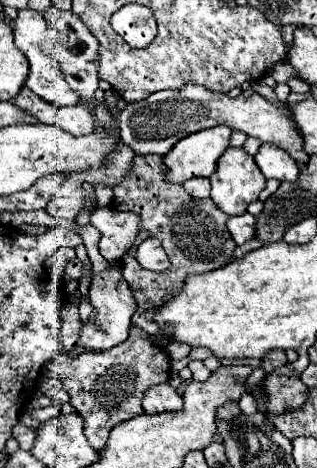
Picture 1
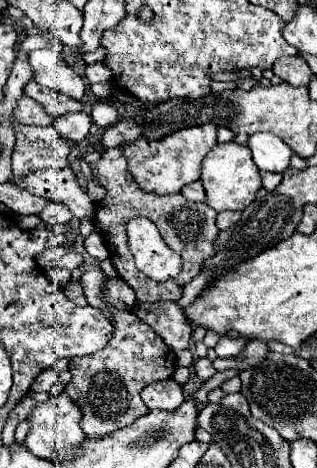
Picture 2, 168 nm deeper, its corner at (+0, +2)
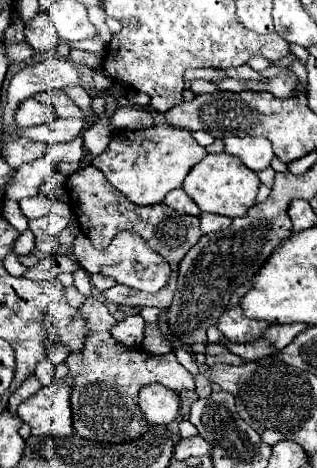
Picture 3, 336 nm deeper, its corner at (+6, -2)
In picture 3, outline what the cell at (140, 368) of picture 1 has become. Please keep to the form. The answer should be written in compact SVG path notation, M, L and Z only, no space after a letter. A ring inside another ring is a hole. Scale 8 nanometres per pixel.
M87 298L85 306L81 308L85 324L89 324L89 340L85 340L85 348L71 353L65 360L69 374L73 380L71 392L71 410L73 410L73 430L77 438L93 440L93 442L109 442L109 444L123 444L135 438L141 438L149 432L149 422L143 418L141 408L137 404L137 394L141 386L149 382L161 382L171 390L193 390L195 380L193 376L177 362L175 354L161 354L149 356L143 350L127 348L111 336L111 328L115 318L107 310L105 302L97 298Z

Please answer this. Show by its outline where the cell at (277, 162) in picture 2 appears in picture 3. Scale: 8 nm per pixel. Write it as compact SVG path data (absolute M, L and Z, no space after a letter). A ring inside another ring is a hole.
M225 138L225 152L231 156L237 156L239 160L245 162L247 168L251 168L253 172L259 172L263 168L267 168L271 164L273 148L269 144L269 140L265 138Z

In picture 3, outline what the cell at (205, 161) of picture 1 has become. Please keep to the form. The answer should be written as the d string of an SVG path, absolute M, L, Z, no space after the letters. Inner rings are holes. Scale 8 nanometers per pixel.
M153 126L153 128L145 128L145 130L135 130L135 132L117 132L115 138L111 140L111 144L107 146L107 150L93 160L93 166L97 170L101 170L105 174L105 178L111 182L111 186L119 192L123 192L123 196L137 204L137 206L153 206L163 202L163 198L175 190L181 188L185 176L189 174L189 170L203 158L207 156L205 148L199 146L195 142L195 138L191 136L189 130L179 130L173 126Z

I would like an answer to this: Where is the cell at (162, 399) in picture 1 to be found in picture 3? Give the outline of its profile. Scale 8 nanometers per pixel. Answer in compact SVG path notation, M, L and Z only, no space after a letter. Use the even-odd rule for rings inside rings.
M147 384L139 392L139 408L153 426L167 426L179 416L179 398L163 384Z

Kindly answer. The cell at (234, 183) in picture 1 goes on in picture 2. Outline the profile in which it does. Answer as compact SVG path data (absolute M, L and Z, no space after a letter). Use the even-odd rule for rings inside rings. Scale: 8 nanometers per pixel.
M237 142L217 144L205 156L203 166L201 166L201 182L207 192L207 204L217 212L245 210L255 200L255 194L261 188L259 170L255 168L255 162L251 160L251 150L247 146L237 144Z

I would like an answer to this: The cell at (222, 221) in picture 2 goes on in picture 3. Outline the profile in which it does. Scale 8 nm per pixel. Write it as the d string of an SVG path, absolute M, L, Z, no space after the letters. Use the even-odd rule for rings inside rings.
M201 212L197 218L199 218L199 222L201 222L201 232L203 232L203 234L221 232L221 230L225 230L225 228L231 224L231 220L229 220L227 216L217 216L217 214L203 214L203 212Z

